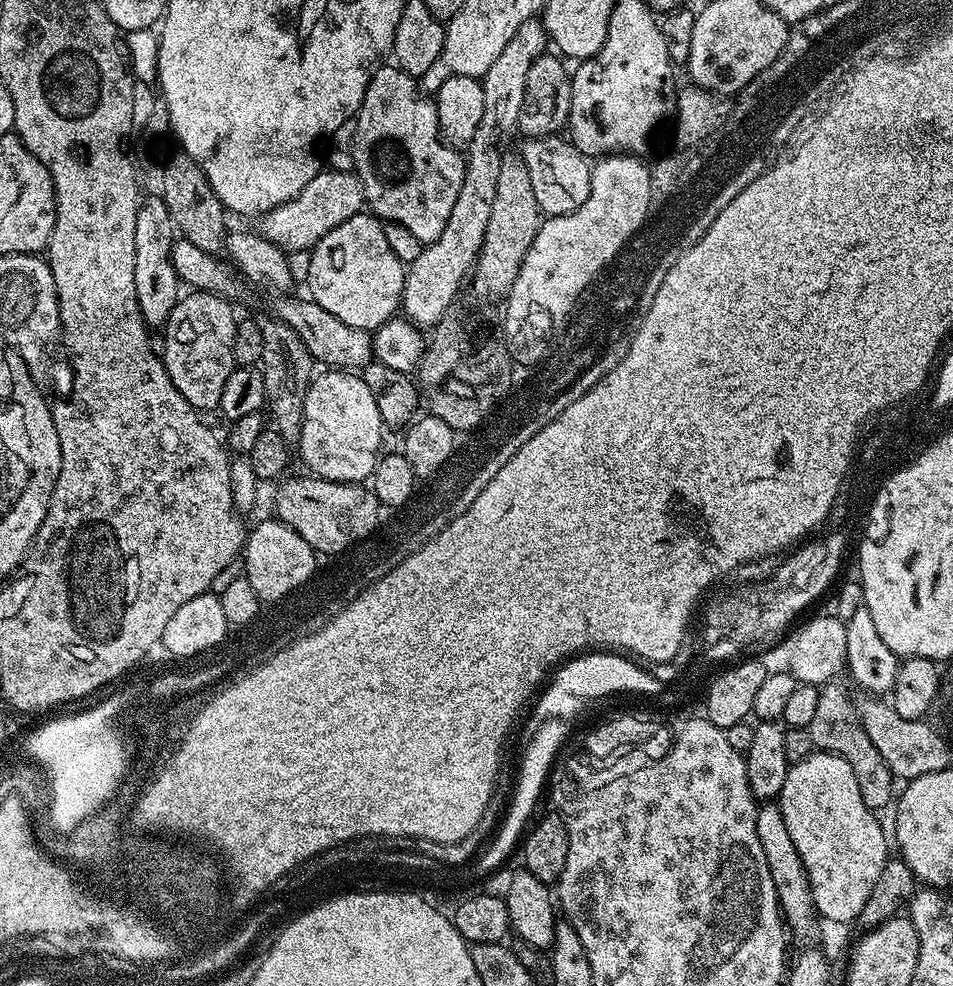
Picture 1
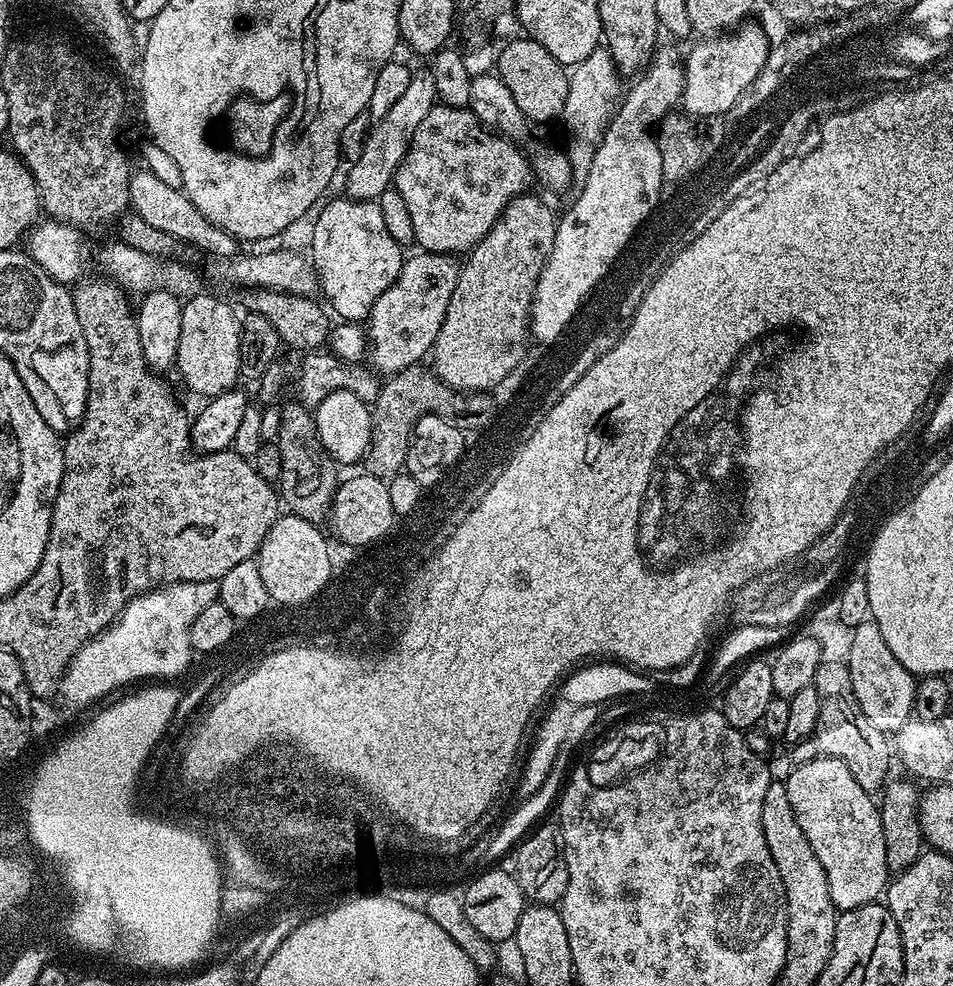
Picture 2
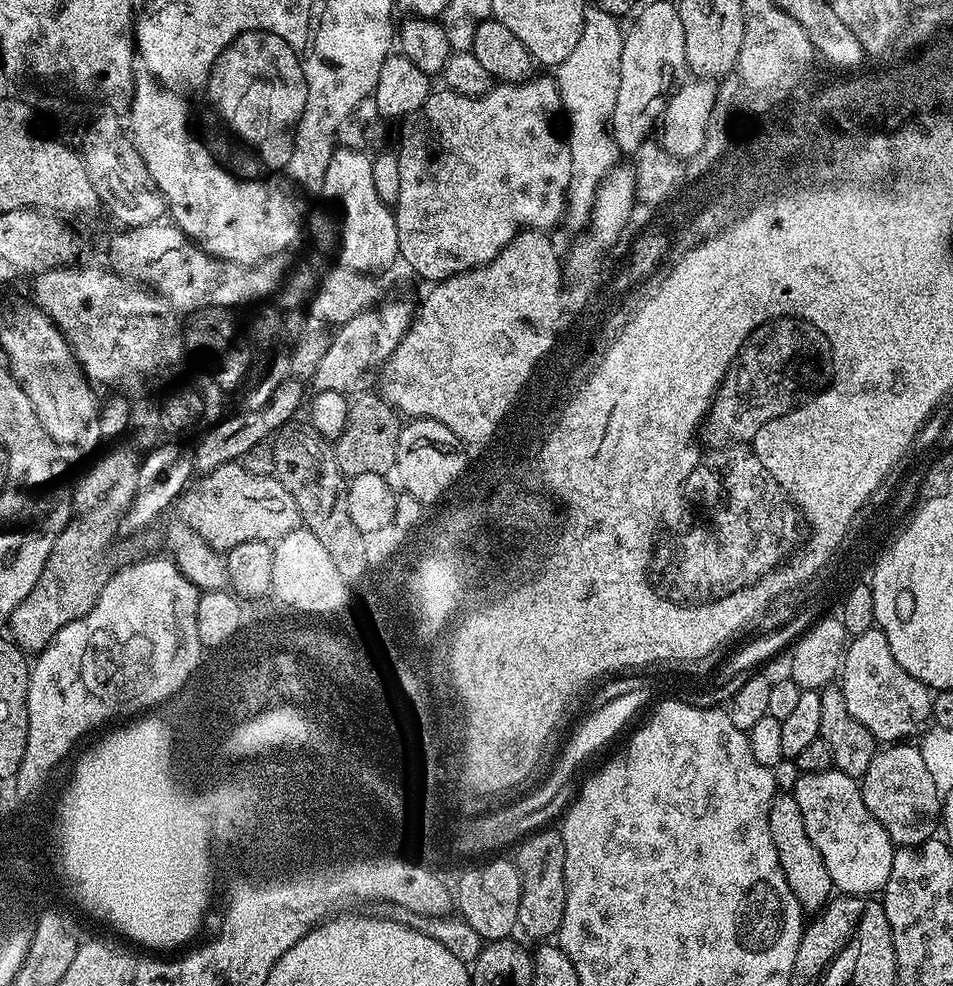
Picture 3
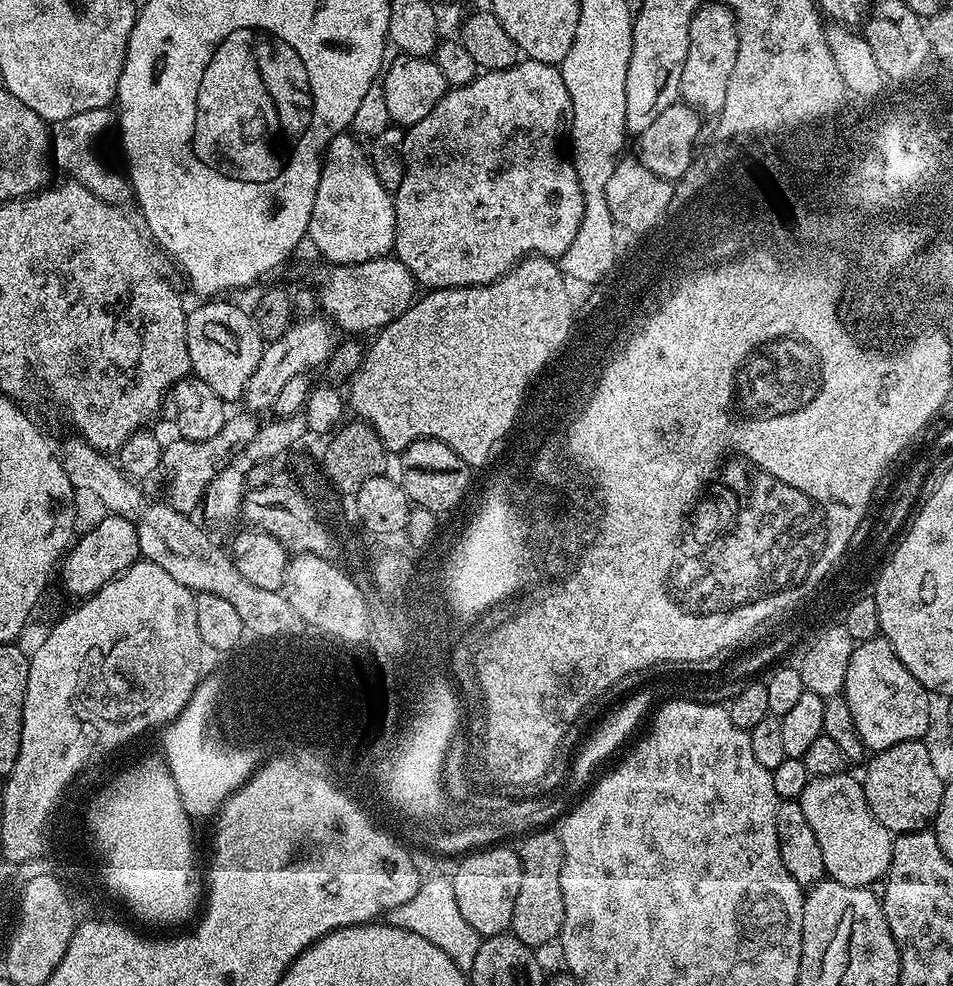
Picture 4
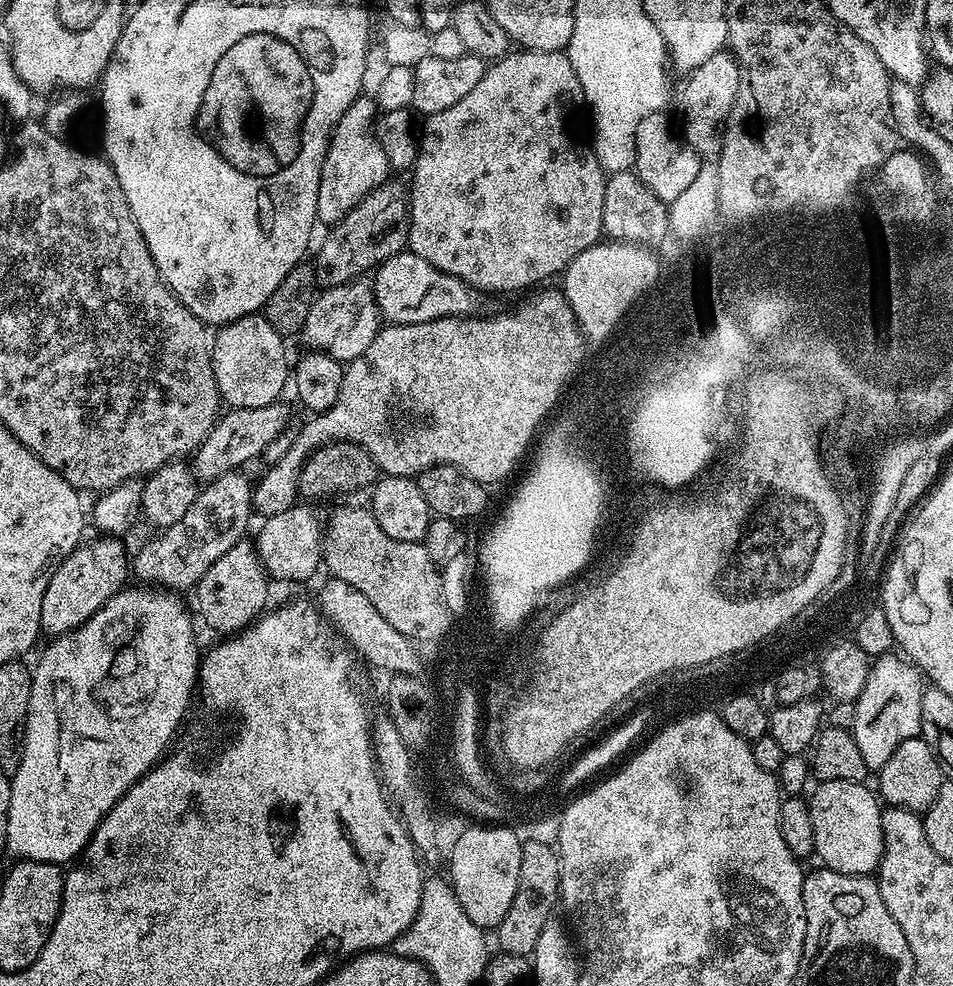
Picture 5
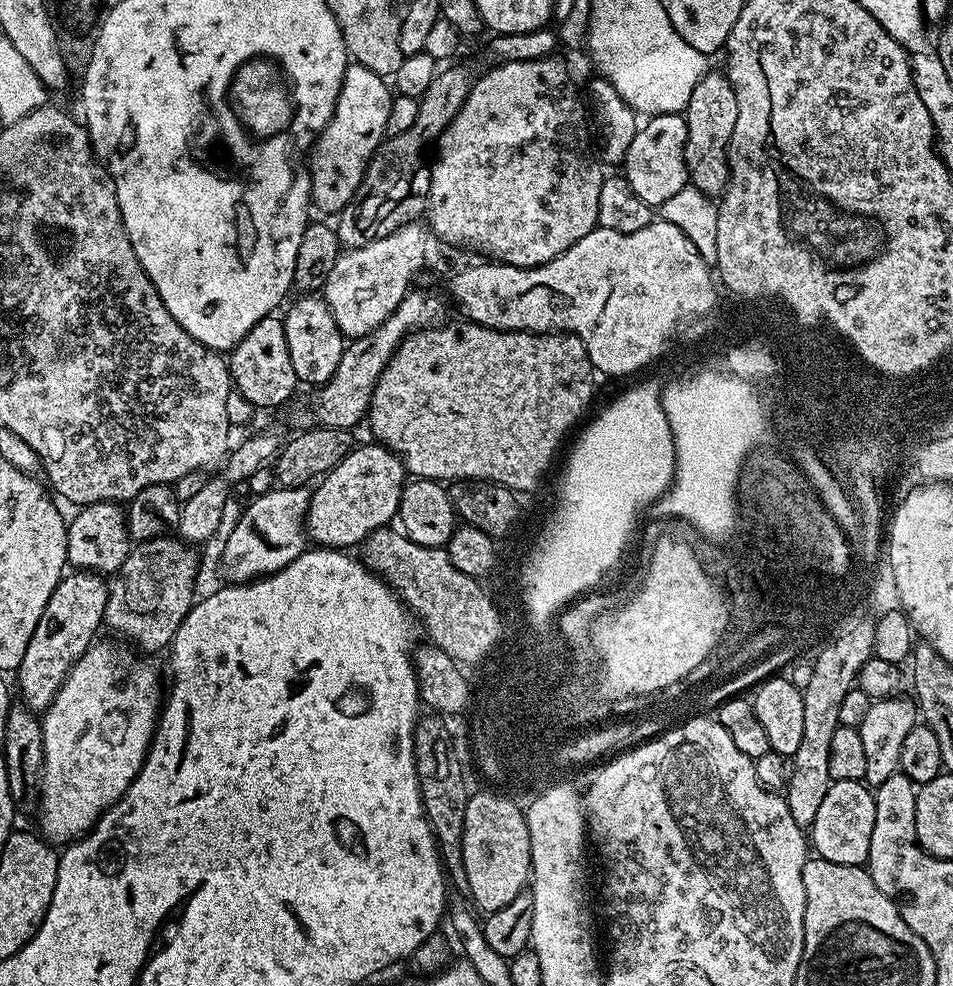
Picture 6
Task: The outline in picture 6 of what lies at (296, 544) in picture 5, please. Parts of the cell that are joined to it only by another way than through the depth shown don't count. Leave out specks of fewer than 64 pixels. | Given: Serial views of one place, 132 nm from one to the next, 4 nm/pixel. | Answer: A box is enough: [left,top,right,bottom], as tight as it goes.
[306,443,406,550]

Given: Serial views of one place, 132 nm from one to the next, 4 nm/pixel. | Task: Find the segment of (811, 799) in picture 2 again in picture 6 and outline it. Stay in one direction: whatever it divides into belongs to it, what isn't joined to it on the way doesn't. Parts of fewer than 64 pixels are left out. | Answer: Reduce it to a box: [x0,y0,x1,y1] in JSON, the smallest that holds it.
[810,781,875,865]

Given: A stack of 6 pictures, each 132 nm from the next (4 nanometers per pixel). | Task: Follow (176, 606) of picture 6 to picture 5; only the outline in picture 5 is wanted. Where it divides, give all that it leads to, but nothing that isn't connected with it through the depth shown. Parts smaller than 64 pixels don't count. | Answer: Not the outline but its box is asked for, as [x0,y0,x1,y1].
[130,470,253,591]

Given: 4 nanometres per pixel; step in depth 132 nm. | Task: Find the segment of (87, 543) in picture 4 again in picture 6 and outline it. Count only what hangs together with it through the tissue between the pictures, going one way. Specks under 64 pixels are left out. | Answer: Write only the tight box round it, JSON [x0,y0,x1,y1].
[18,570,109,714]

